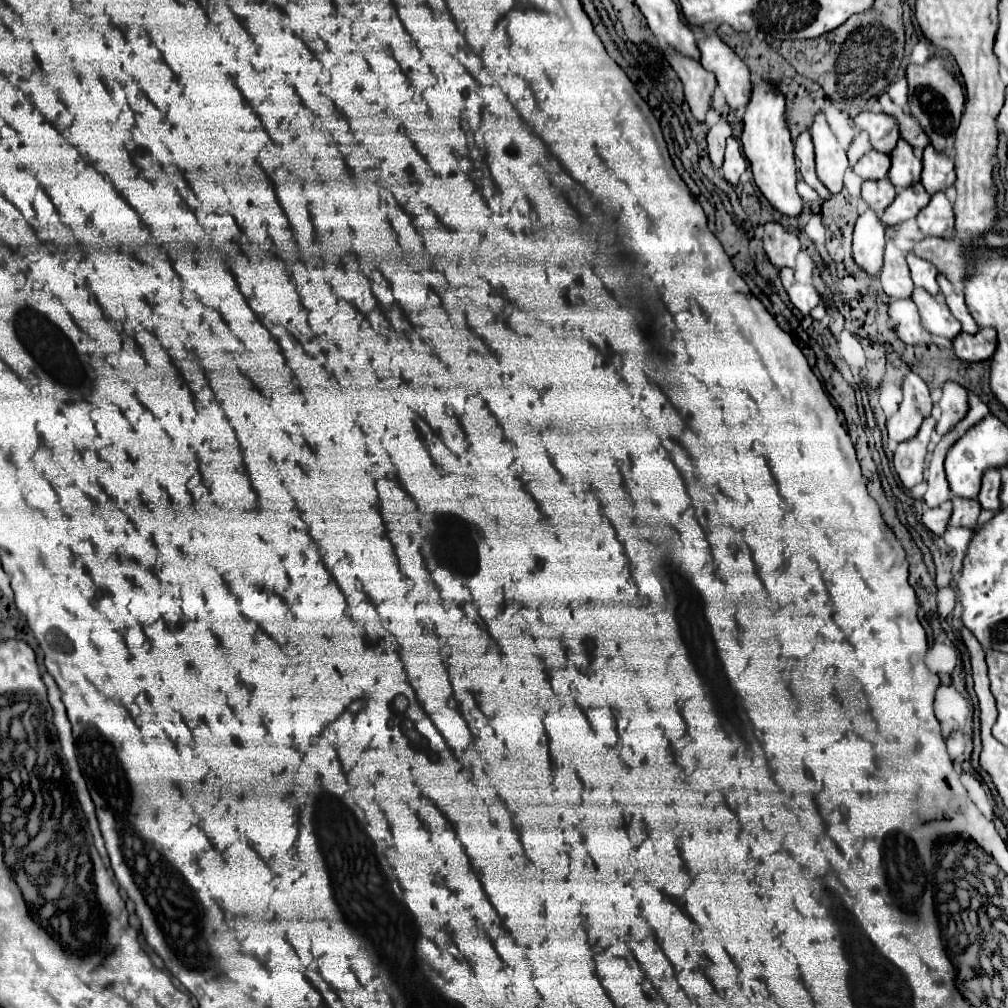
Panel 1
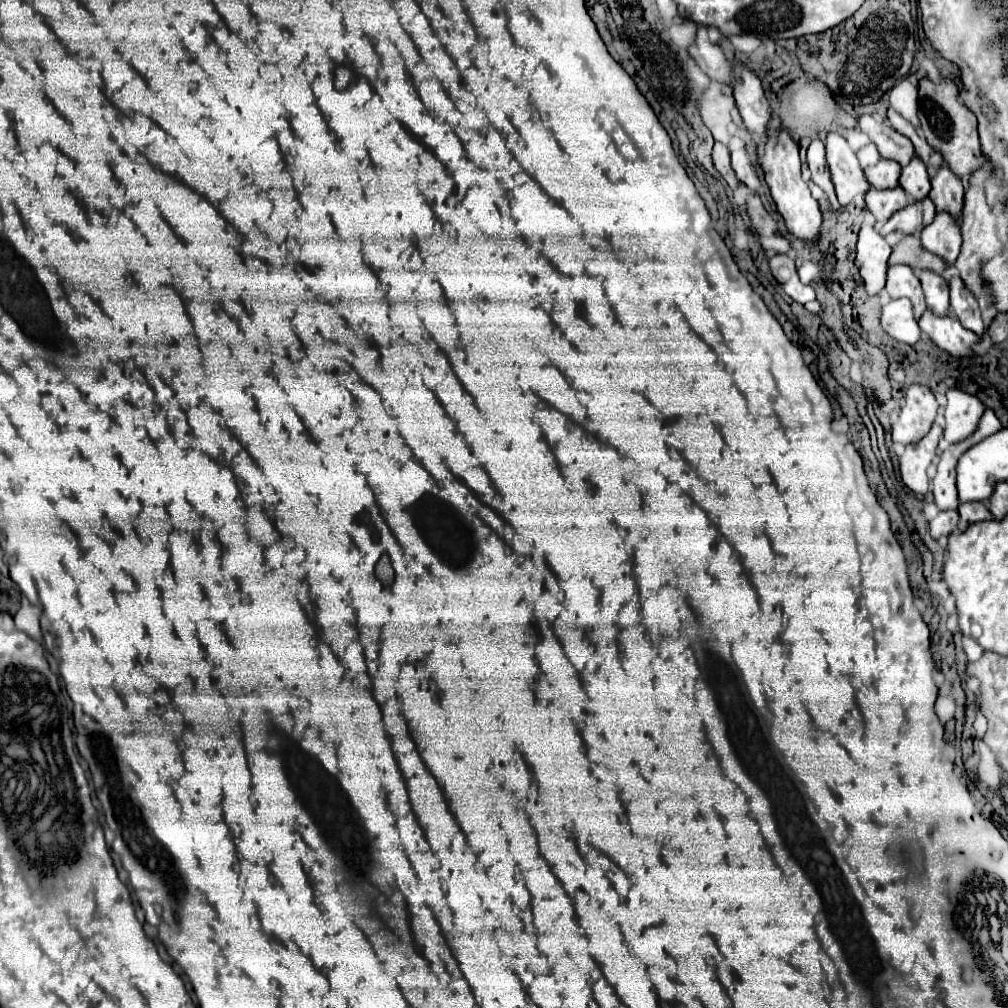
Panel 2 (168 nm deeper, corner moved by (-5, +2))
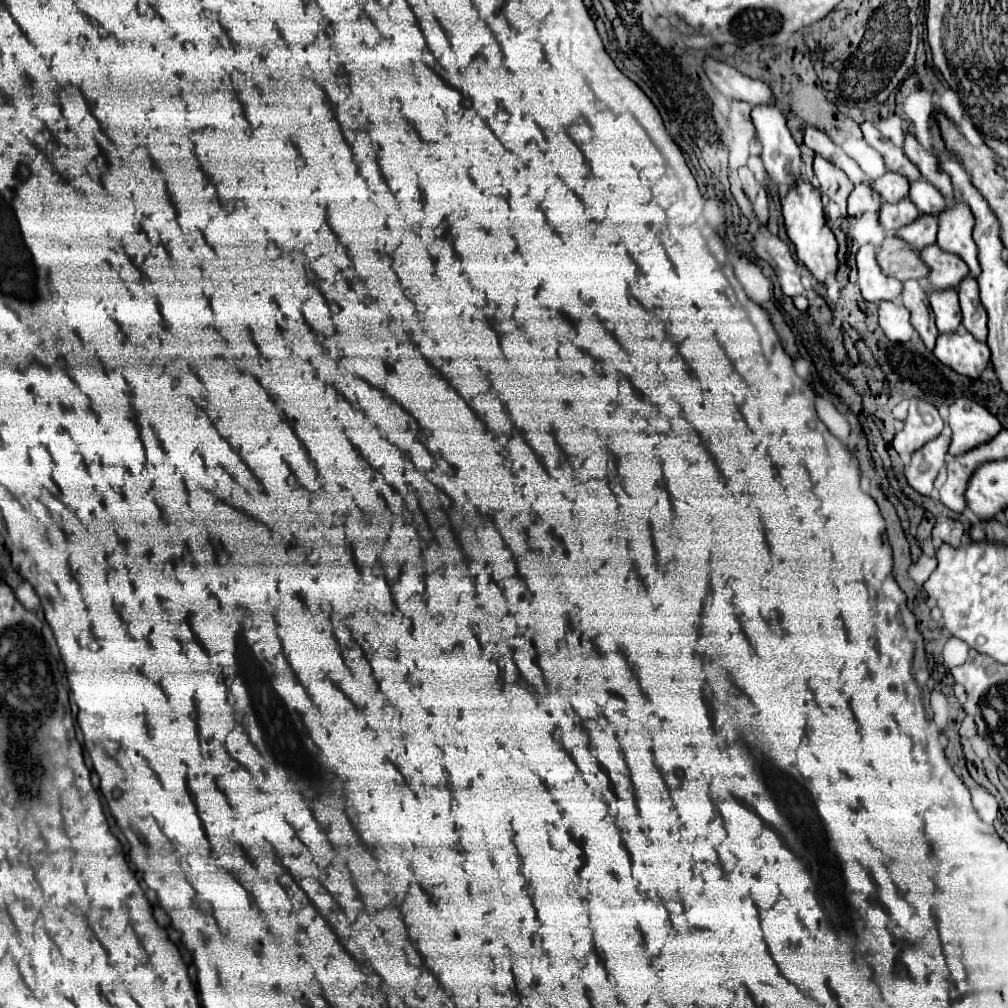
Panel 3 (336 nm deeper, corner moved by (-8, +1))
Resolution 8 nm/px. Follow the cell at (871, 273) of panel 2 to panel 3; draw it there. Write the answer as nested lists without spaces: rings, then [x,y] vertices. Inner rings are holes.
[[[866,244],[856,254],[858,262],[858,280],[860,280],[860,292],[864,300],[868,302],[880,302],[880,300],[896,300],[902,294],[902,282],[888,278],[882,274],[878,262],[876,262],[876,248]]]

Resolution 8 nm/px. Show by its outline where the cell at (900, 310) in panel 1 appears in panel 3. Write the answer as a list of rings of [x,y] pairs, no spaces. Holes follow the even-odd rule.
[[[880,302],[880,328],[892,342],[908,342],[914,336],[910,312],[900,302]]]

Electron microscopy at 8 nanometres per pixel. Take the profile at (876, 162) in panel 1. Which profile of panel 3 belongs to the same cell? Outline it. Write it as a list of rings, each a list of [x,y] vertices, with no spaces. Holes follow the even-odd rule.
[[[886,172],[886,176],[872,180],[870,188],[882,196],[884,202],[900,202],[902,198],[908,196],[908,180],[900,174]]]

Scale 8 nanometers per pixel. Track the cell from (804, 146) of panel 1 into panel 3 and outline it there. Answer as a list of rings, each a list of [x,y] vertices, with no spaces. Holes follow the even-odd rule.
[[[816,156],[814,160],[814,174],[820,182],[820,192],[826,194],[830,200],[834,200],[840,210],[846,210],[846,200],[850,196],[850,190],[854,188],[852,182],[846,178],[842,170],[838,170],[834,164],[826,162],[822,156]]]

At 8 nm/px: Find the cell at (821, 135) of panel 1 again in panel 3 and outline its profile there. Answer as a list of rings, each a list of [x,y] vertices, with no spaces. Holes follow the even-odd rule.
[[[856,184],[850,198],[848,198],[848,214],[860,214],[860,212],[876,212],[882,206],[882,198],[868,186],[868,184]]]

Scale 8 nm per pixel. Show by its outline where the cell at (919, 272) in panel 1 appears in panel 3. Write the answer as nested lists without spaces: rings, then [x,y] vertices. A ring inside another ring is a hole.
[[[940,290],[930,294],[930,306],[936,316],[936,326],[942,334],[950,334],[960,330],[960,306],[956,290]]]

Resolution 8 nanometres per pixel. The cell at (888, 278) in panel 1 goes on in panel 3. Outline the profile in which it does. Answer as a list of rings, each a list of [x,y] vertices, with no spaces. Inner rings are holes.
[[[918,280],[904,282],[902,302],[910,312],[910,322],[912,322],[914,330],[920,334],[926,348],[934,350],[936,338],[938,338],[938,328],[934,324],[934,316],[932,316],[930,304],[928,304],[928,296],[922,290],[922,286],[918,284]]]

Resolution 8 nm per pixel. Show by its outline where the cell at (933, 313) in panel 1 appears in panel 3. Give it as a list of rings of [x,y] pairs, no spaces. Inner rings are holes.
[[[960,330],[954,334],[940,334],[934,356],[968,378],[980,378],[990,362],[990,350],[984,342],[978,342],[970,332]]]

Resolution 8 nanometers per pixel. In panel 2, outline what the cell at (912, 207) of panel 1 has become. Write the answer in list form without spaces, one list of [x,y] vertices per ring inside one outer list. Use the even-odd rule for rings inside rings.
[[[925,197],[923,201],[915,201],[909,203],[905,209],[899,209],[883,227],[881,227],[881,235],[887,235],[891,231],[903,231],[907,235],[919,233],[925,225],[929,225],[935,217],[935,205],[929,197]]]

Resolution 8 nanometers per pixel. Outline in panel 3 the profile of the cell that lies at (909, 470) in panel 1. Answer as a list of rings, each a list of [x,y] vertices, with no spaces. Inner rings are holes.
[[[940,434],[938,438],[934,438],[924,448],[912,454],[912,464],[906,468],[906,480],[916,492],[924,496],[932,492],[932,484],[940,468],[944,466],[948,446],[950,446],[950,438]]]

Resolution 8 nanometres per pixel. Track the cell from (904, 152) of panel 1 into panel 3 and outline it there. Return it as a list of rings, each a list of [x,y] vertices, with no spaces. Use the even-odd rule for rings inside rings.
[[[924,178],[910,184],[910,200],[916,204],[916,208],[922,214],[938,216],[938,210],[946,210],[944,196],[932,184],[928,184]]]

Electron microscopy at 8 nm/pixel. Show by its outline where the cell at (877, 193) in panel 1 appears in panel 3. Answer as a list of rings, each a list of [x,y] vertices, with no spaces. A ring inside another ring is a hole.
[[[904,198],[898,204],[884,202],[882,210],[880,210],[880,224],[882,224],[882,228],[886,232],[896,232],[898,228],[902,228],[902,226],[918,220],[918,216],[920,216],[920,212],[912,204],[910,198]]]

